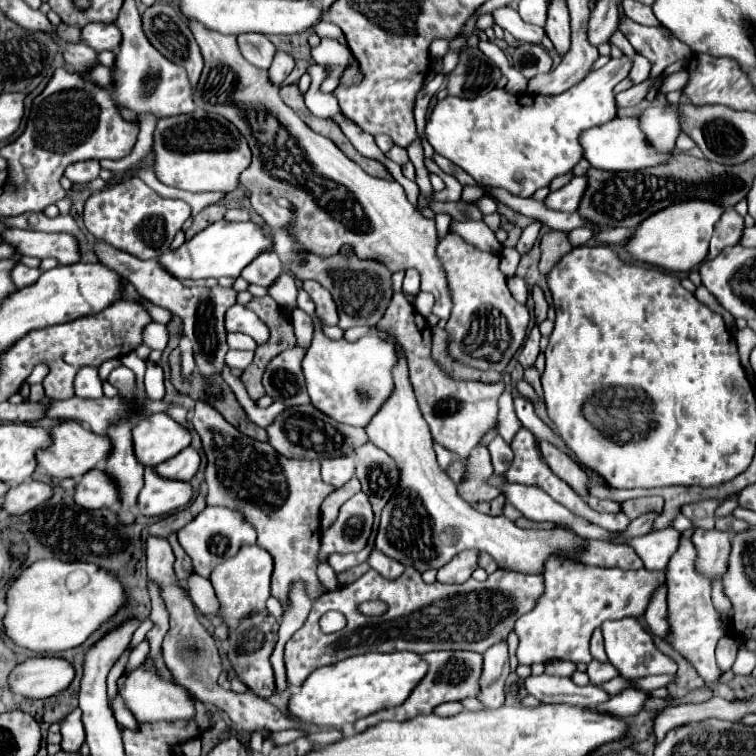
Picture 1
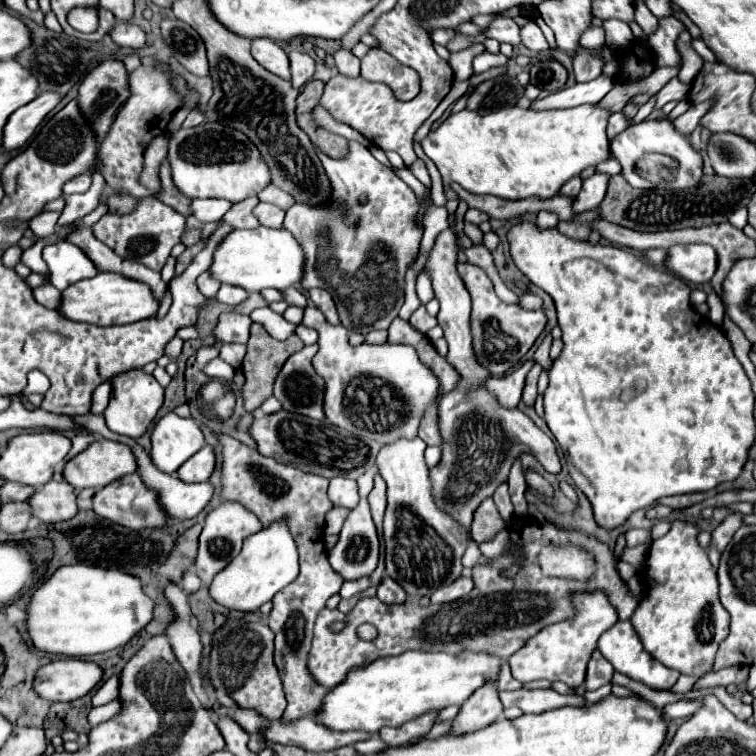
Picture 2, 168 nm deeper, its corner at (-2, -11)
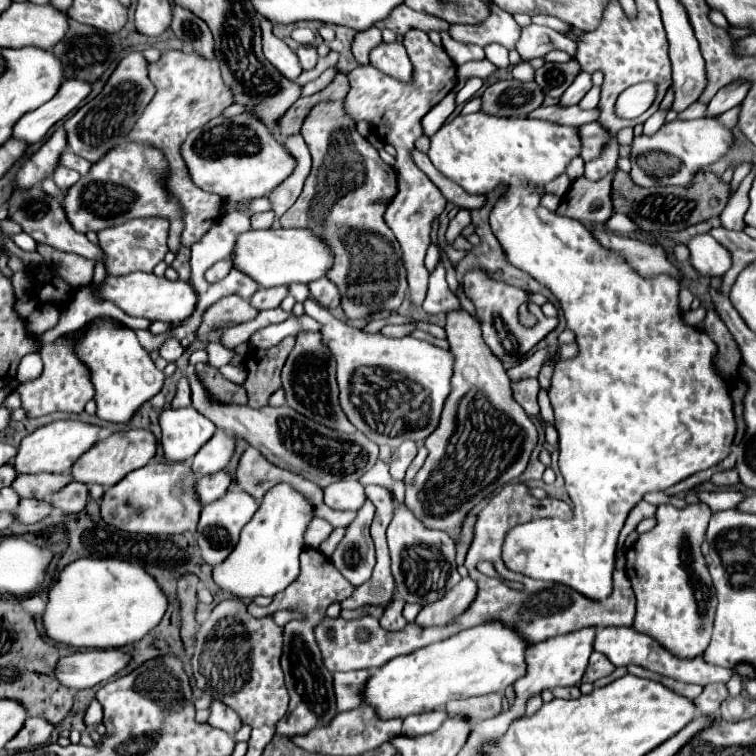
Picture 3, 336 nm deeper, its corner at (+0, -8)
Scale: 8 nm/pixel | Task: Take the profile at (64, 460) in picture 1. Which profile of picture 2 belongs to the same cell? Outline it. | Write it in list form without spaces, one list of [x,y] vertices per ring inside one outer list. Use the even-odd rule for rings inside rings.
[[[113,440],[93,442],[85,452],[65,464],[65,480],[77,488],[103,488],[137,470],[135,454],[127,444]]]

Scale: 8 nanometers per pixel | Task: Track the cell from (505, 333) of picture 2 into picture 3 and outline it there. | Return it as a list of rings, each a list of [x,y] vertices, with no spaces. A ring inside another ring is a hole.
[[[471,269],[471,271],[465,273],[465,295],[475,305],[477,317],[481,321],[481,333],[483,333],[483,339],[485,339],[487,347],[505,365],[519,363],[519,359],[529,349],[533,349],[547,333],[551,333],[557,327],[557,317],[555,319],[545,317],[541,307],[533,305],[533,303],[529,303],[529,313],[535,315],[537,323],[533,327],[525,327],[519,321],[519,305],[527,301],[527,291],[511,287],[505,281],[497,281],[497,279],[493,279],[489,273],[485,273],[481,269]]]

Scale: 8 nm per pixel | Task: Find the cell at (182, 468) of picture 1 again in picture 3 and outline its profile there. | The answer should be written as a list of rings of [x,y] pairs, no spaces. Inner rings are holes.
[[[217,429],[213,437],[191,459],[191,471],[195,475],[211,475],[221,471],[229,463],[233,449],[235,449],[235,437]]]

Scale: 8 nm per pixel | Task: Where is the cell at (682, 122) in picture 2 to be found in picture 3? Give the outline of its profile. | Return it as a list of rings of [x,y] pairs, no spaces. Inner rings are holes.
[[[735,81],[731,85],[725,85],[723,89],[719,89],[715,93],[715,97],[707,103],[707,111],[705,111],[705,117],[717,117],[719,113],[731,109],[731,107],[737,107],[745,93],[749,91],[749,83],[747,81]]]

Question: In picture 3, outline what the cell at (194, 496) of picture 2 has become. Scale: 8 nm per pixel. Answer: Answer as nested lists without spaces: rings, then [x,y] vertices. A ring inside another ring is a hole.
[[[219,471],[219,473],[213,473],[213,475],[205,475],[197,481],[195,485],[195,495],[197,495],[197,501],[201,505],[207,505],[211,501],[217,501],[219,497],[225,495],[227,487],[231,483],[231,477],[225,473],[225,471]]]

